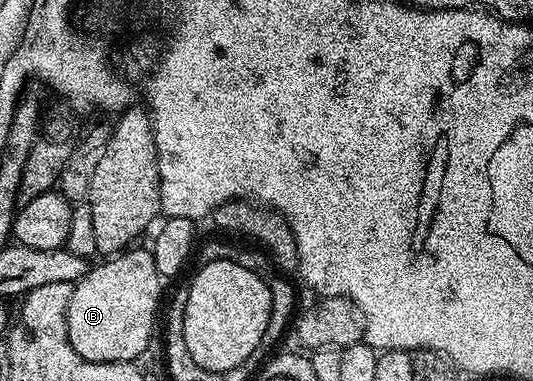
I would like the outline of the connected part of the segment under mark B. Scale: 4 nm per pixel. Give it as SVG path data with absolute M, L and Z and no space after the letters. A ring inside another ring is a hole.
M139 246L131 247L111 255L103 264L89 269L81 280L74 284L72 298L66 311L68 338L72 342L72 350L80 354L89 364L120 364L137 361L137 356L150 344L150 335L154 332L154 319L159 319L158 299L162 296L164 277L156 270L153 251L146 252Z

